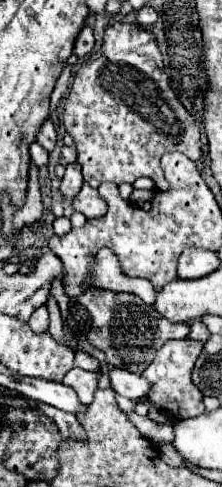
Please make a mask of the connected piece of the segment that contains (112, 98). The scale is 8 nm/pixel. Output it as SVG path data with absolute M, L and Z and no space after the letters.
M111 21L105 29L101 51L83 61L75 73L65 99L63 123L75 139L83 179L95 189L103 181L119 185L149 177L163 191L167 187L159 167L163 153L181 151L191 161L201 157L199 127L169 87L159 53L147 29L135 23Z

